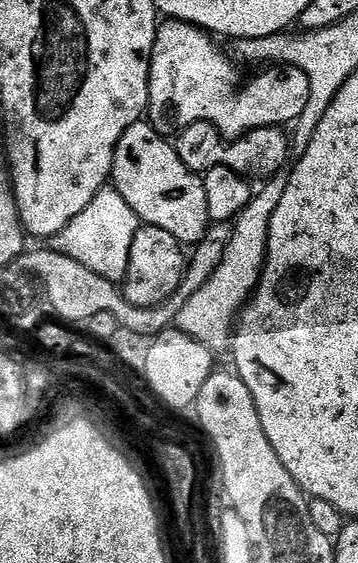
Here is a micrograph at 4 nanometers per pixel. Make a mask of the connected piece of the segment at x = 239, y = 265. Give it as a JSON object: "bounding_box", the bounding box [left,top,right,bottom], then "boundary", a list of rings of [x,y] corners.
{"bounding_box":[175,170,289,354],"boundary":[[[282,170],[260,185],[261,192],[259,188],[249,199],[249,204],[238,214],[237,219],[232,221],[233,233],[227,242],[226,253],[223,254],[219,268],[211,274],[206,284],[188,299],[183,310],[179,311],[175,327],[183,334],[203,342],[203,346],[207,346],[215,354],[230,351],[241,310],[257,290],[261,272],[265,268],[271,214],[275,214],[275,206],[279,206],[283,190],[287,190],[288,181],[289,172]]]}

